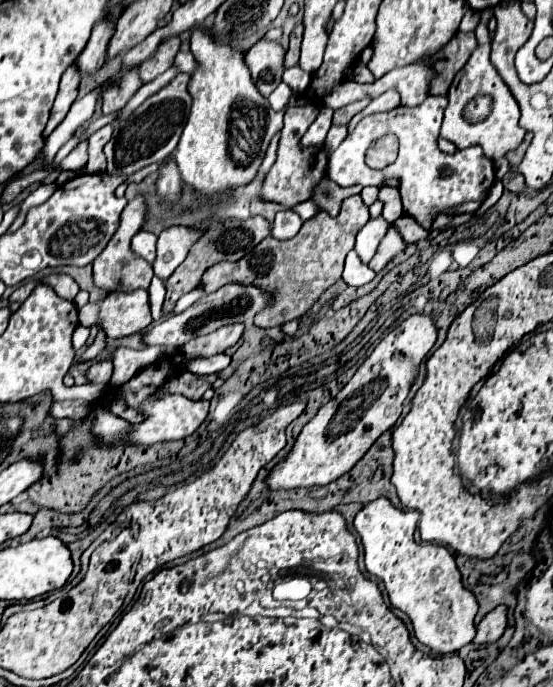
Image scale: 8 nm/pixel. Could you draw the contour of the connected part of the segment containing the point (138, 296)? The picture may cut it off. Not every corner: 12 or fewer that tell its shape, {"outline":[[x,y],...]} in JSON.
{"outline":[[147,290],[79,308],[81,326],[125,338],[151,324]]}

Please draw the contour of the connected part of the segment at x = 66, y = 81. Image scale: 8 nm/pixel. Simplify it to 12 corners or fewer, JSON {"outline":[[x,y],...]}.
{"outline":[[75,62],[65,70],[51,118],[49,136],[67,116],[77,98],[81,74]]}

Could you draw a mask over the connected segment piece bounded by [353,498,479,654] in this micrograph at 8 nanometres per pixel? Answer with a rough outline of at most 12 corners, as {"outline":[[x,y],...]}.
{"outline":[[387,498],[353,526],[415,638],[451,654],[475,636],[475,596],[417,510]]}

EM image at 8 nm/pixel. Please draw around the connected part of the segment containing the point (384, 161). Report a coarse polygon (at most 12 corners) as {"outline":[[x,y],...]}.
{"outline":[[379,138],[365,154],[369,168],[387,168],[397,158],[397,138]]}

